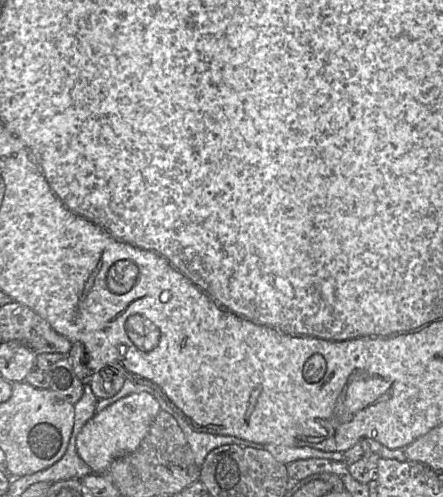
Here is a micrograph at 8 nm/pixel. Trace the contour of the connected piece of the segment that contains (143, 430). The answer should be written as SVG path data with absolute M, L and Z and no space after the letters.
M149 392L127 395L95 414L76 438L77 452L92 473L102 474L116 458L134 452L148 433L161 410L157 398Z

